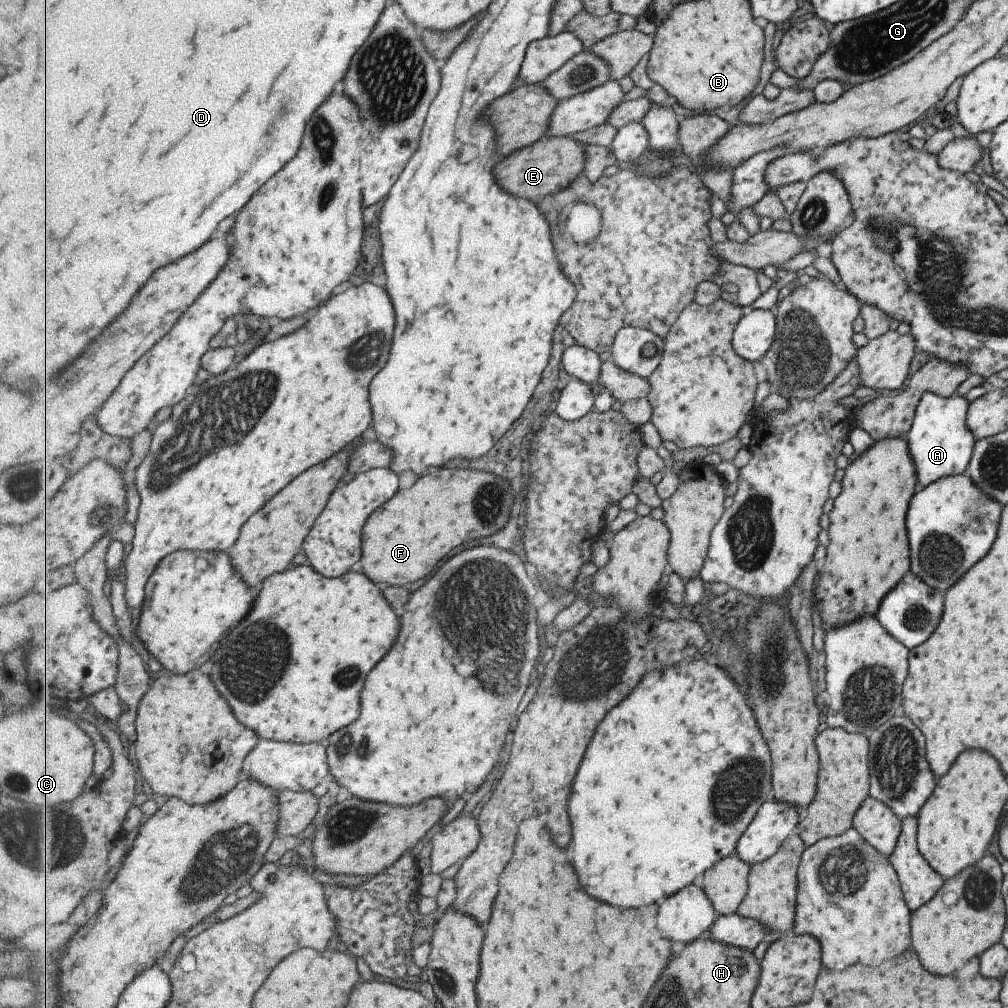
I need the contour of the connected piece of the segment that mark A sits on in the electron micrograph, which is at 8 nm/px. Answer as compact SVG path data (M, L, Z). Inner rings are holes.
M925 392L919 398L910 428L908 432L905 432L904 439L907 444L908 456L914 467L916 479L915 490L927 487L941 478L965 473L975 442L970 431L967 430L964 424L967 408L968 403L963 399L963 396L958 396L956 393L951 397L939 397Z

